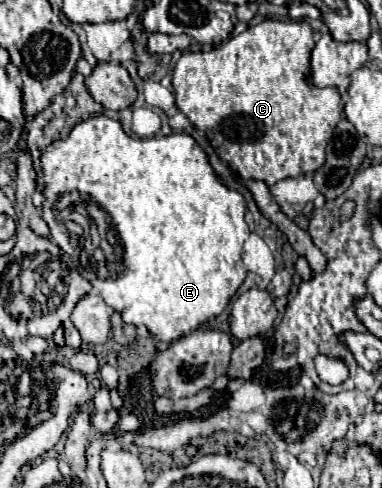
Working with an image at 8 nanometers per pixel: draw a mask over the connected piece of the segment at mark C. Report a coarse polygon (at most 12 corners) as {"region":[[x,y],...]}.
{"region":[[308,23],[182,53],[176,107],[244,181],[314,173],[340,93]]}

